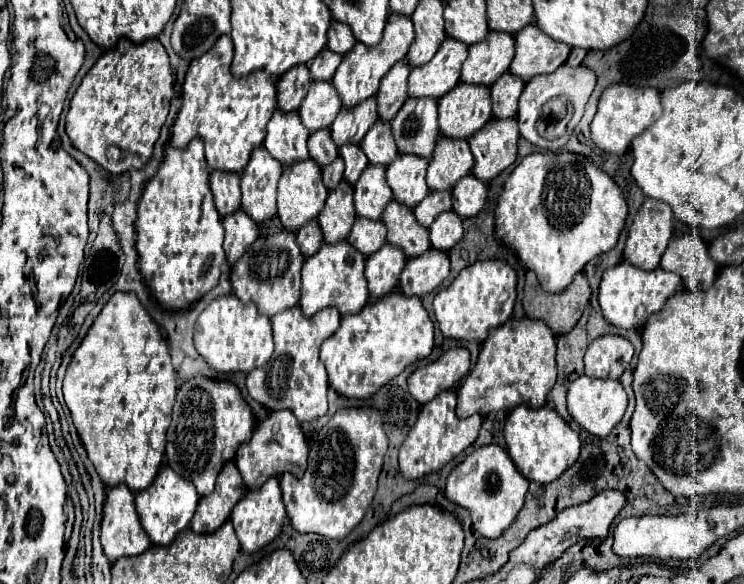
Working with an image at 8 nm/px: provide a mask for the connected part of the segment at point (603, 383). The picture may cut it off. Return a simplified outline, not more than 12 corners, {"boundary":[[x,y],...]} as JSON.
{"boundary":[[579,376],[567,392],[569,416],[597,438],[621,422],[619,380]]}

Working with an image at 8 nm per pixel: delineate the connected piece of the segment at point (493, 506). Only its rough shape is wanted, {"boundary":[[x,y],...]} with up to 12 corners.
{"boundary":[[497,444],[475,448],[445,496],[475,530],[499,538],[529,480]]}

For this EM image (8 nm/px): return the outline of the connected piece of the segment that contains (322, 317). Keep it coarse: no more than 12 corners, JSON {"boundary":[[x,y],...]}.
{"boundary":[[341,314],[271,316],[275,352],[249,396],[299,422],[327,414],[319,346]]}

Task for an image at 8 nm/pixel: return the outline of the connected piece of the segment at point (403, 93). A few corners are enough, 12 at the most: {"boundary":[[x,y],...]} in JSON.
{"boundary":[[399,60],[375,94],[379,118],[391,122],[407,100],[411,66]]}

